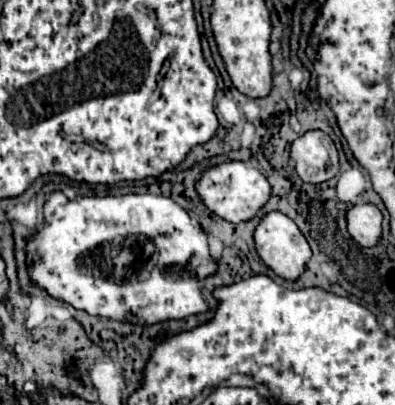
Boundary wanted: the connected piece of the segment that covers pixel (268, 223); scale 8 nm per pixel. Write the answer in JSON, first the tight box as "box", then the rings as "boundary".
{"box":[254,212,312,282],"boundary":[[[282,212],[266,214],[266,218],[258,224],[254,238],[256,238],[256,250],[258,250],[260,258],[264,260],[264,264],[268,264],[286,282],[298,280],[300,274],[304,272],[308,260],[312,258],[312,250],[310,250],[308,240],[300,232],[300,228],[288,216],[284,216]]]}

